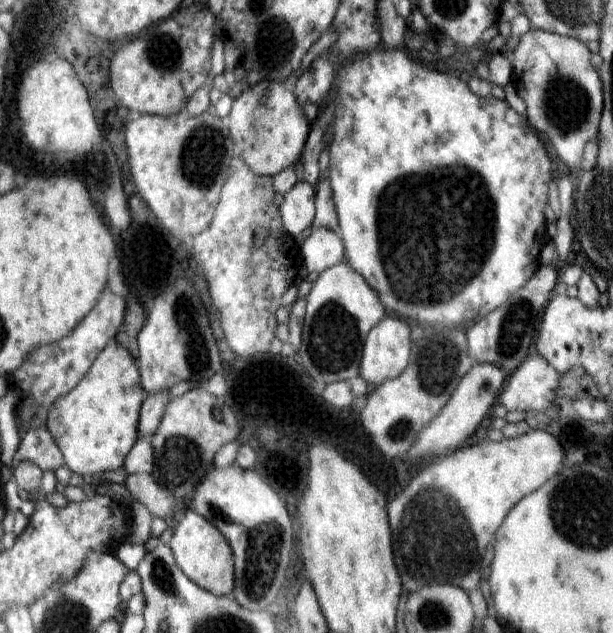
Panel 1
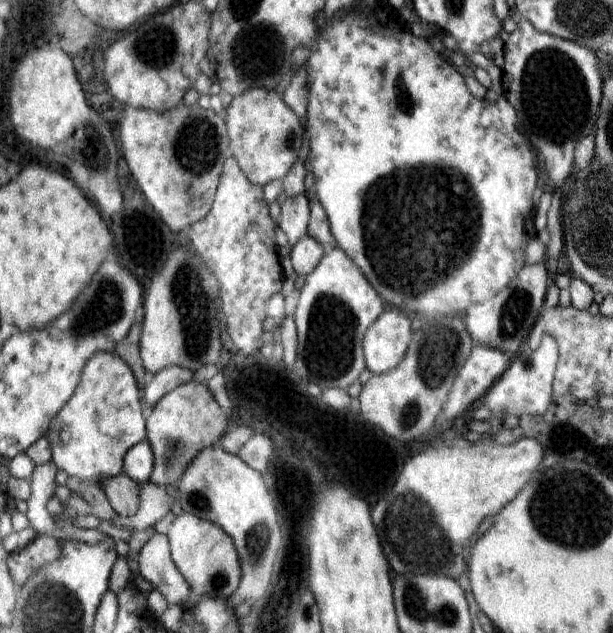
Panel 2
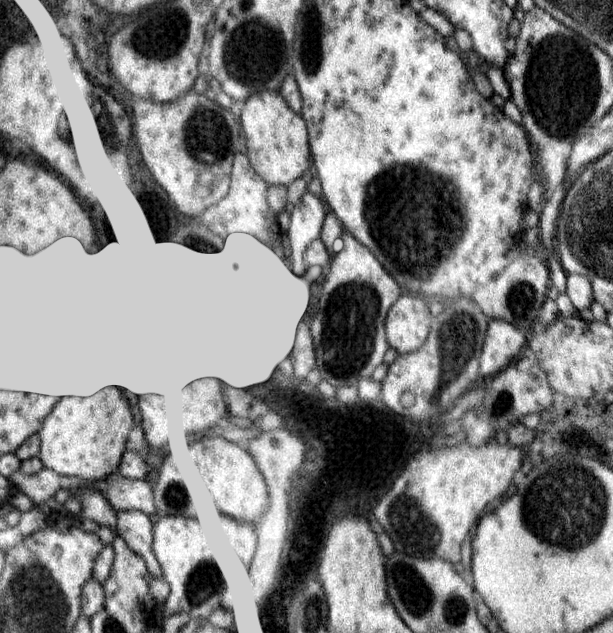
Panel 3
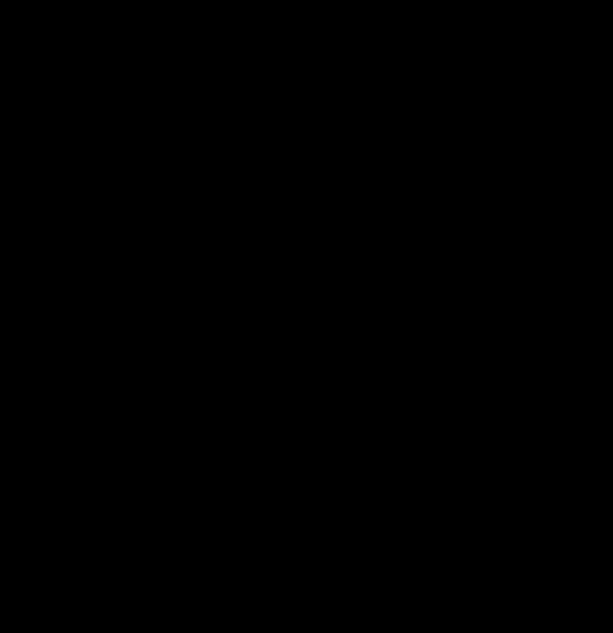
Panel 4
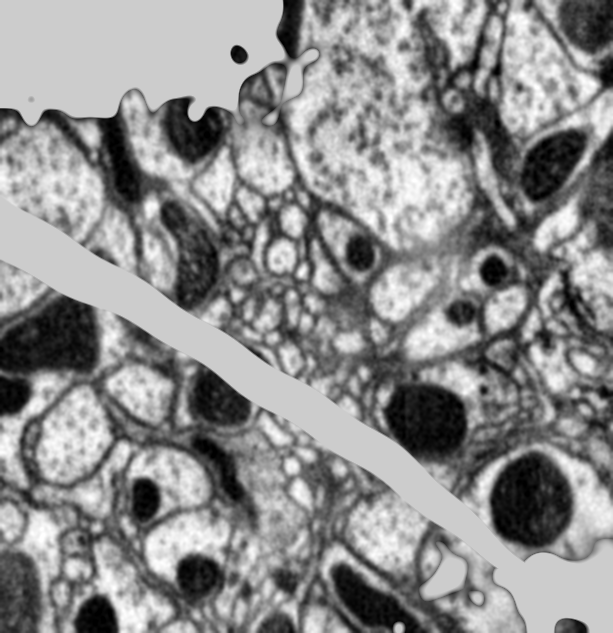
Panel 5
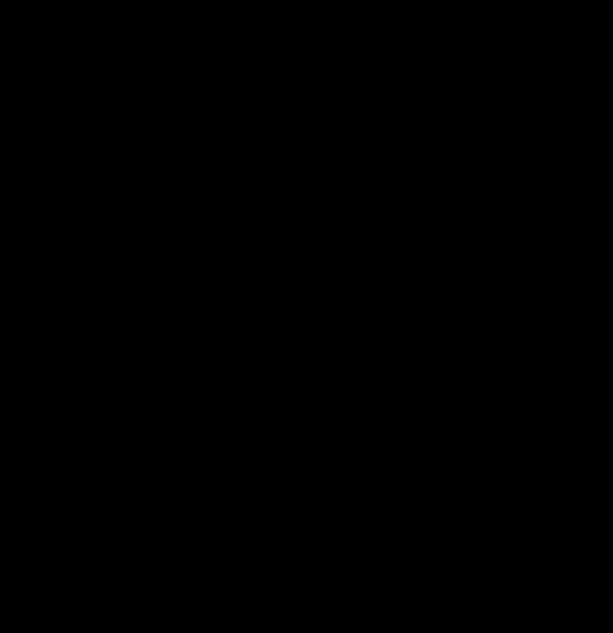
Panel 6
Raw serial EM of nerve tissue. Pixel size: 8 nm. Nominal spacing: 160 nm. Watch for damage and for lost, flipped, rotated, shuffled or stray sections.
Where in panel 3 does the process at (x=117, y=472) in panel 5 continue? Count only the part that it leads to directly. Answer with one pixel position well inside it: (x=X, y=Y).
(x=135, y=528)

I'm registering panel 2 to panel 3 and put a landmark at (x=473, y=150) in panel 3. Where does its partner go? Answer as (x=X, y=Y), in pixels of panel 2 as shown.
(x=460, y=155)

